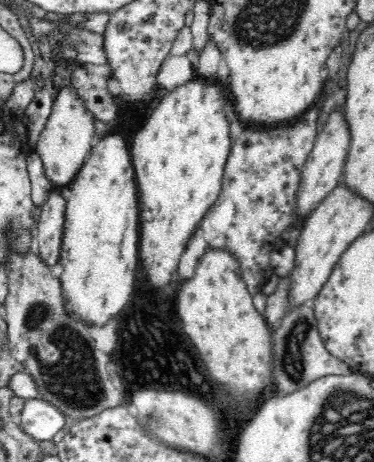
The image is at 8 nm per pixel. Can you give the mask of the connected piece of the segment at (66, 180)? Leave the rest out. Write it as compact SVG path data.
M73 84L70 87L61 87L58 96L53 100L52 113L41 131L35 151L41 157L45 175L54 185L53 189L61 190L69 185L89 156L95 137L95 116L73 90Z

